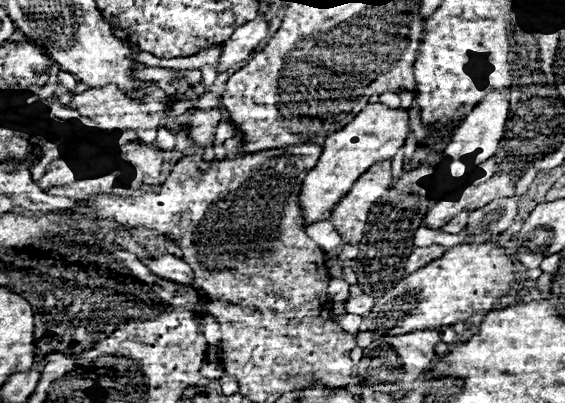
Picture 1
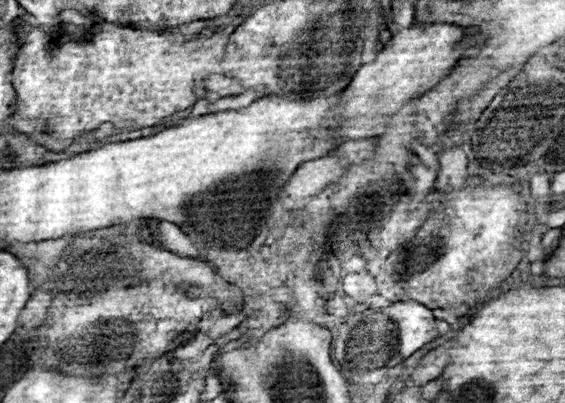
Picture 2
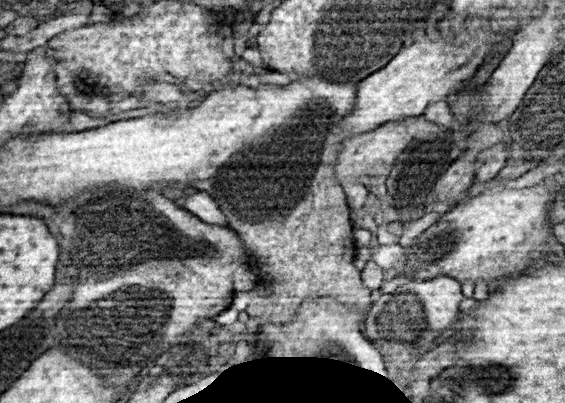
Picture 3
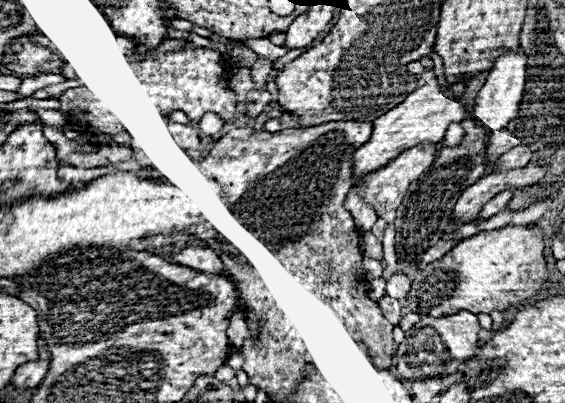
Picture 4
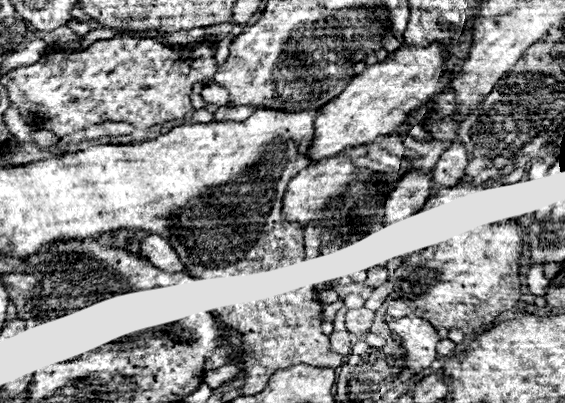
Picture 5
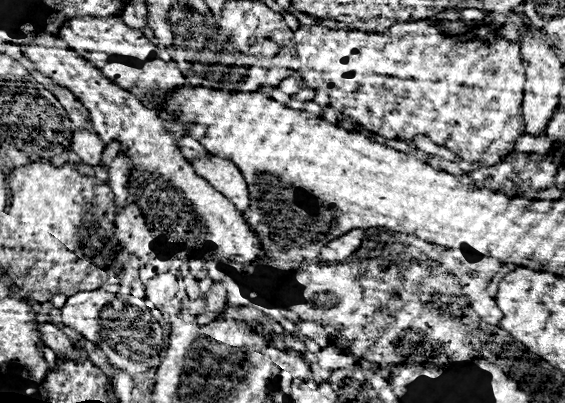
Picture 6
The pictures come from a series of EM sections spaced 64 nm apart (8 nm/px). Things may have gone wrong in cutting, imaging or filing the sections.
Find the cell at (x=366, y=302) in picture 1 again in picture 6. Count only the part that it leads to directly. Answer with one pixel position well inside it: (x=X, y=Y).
(x=161, y=288)

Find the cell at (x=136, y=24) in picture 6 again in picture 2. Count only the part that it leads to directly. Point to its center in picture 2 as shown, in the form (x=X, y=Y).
(x=403, y=9)

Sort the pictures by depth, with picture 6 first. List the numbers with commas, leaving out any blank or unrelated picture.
6, 2, 5, 3, 4, 1

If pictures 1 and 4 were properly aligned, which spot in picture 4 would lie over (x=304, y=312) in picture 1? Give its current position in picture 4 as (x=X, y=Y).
(x=342, y=289)

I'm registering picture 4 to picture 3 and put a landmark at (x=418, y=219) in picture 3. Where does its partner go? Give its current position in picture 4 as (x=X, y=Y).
(x=424, y=250)

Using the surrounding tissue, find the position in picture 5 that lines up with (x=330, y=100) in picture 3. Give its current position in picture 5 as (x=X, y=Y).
(x=286, y=133)

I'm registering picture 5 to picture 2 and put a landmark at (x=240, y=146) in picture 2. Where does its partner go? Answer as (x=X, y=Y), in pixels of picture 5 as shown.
(x=236, y=156)

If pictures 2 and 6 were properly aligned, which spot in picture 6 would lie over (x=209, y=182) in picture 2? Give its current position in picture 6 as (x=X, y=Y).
(x=318, y=185)

